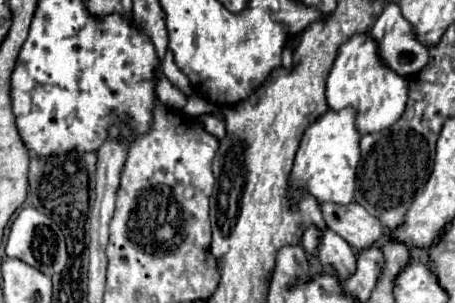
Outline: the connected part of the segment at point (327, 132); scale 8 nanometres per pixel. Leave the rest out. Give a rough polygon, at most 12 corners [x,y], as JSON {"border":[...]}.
{"border":[[327,111],[303,135],[287,201],[353,201],[355,111]]}

